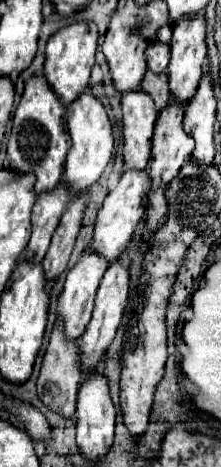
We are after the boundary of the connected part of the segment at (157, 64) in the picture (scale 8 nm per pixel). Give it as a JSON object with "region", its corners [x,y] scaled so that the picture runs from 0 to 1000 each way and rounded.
{"region":[[[688,90],[670,103],[661,103],[661,128],[670,128],[670,146],[706,158],[742,154],[769,137],[769,94],[742,94],[742,90]]]}

